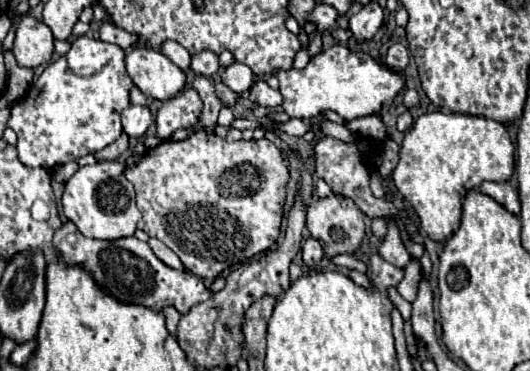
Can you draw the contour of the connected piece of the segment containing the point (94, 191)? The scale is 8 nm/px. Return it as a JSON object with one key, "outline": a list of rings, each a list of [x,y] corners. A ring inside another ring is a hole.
{"outline":[[[99,161],[95,165],[79,167],[77,173],[65,183],[61,199],[63,213],[85,237],[113,241],[135,233],[141,213],[135,205],[133,185],[121,175],[123,169],[123,161]]]}

